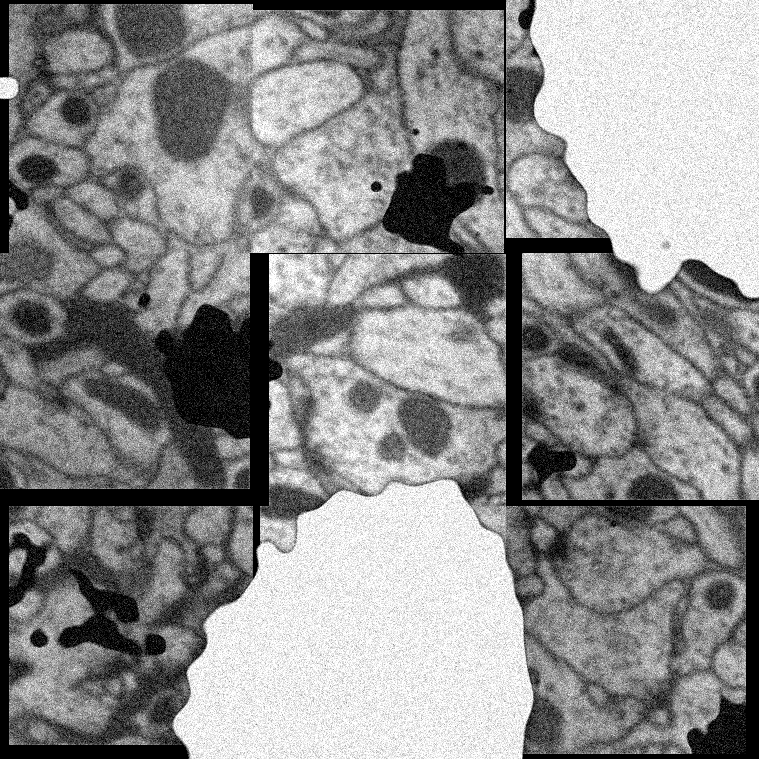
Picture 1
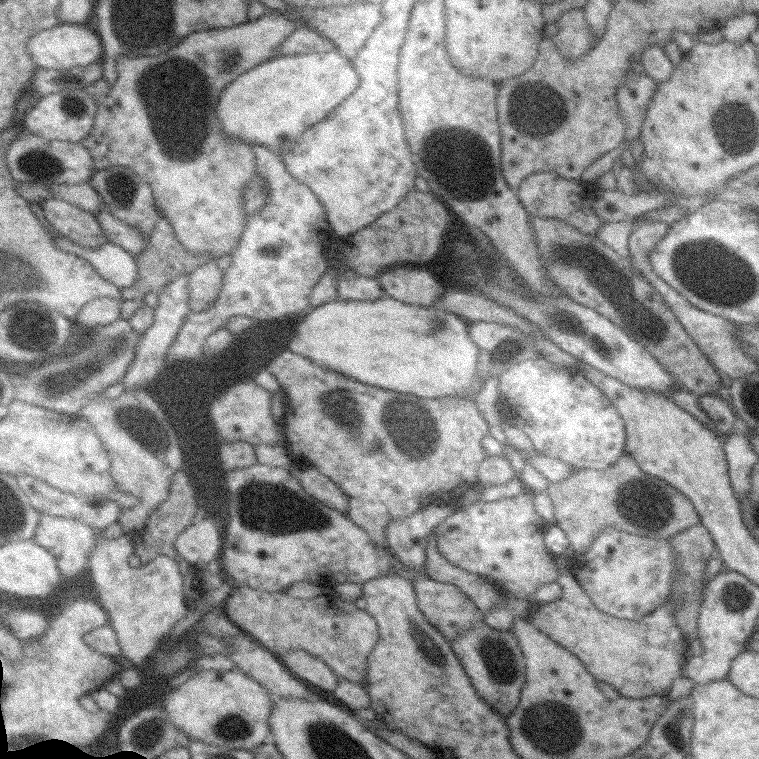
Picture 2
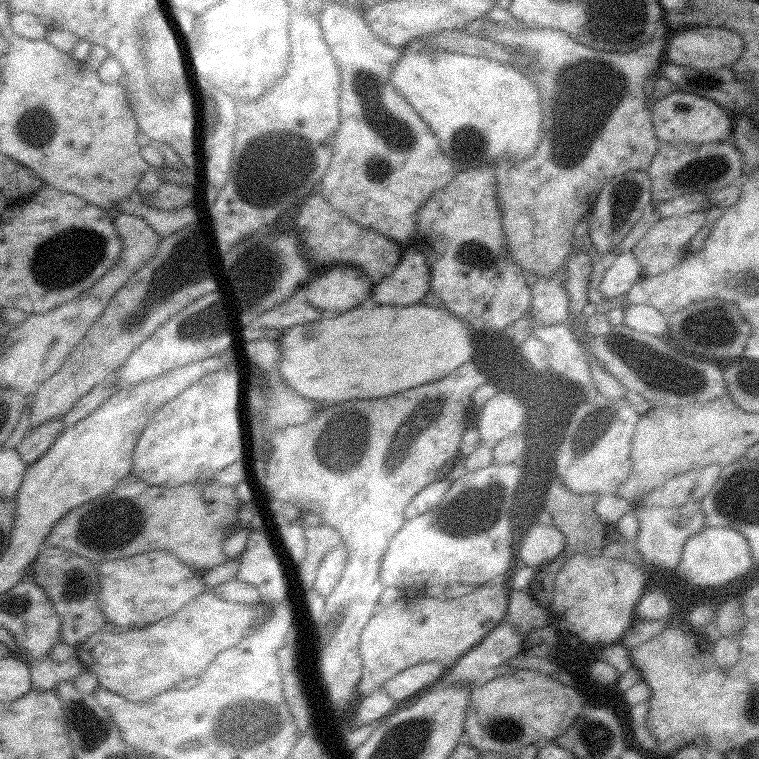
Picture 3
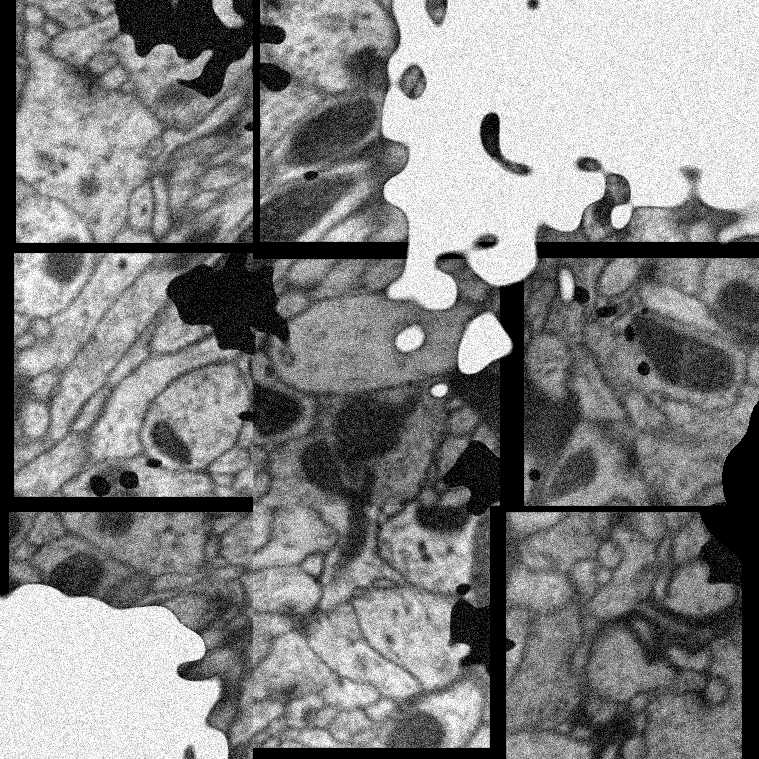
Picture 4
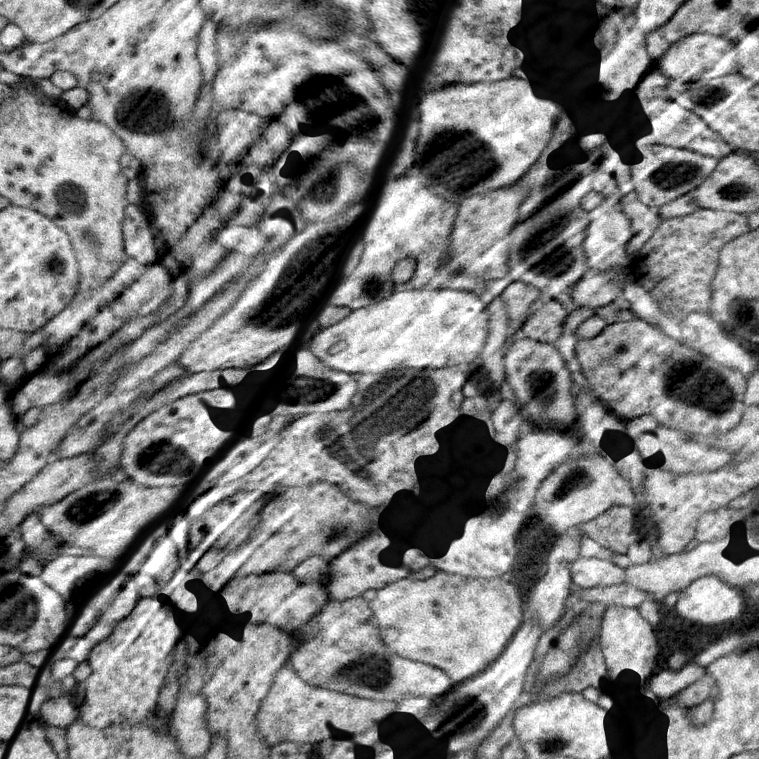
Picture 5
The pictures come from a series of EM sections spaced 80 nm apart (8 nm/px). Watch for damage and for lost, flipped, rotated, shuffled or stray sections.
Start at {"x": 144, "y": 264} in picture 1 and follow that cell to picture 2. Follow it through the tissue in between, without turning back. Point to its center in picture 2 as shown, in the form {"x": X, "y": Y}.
{"x": 164, "y": 259}

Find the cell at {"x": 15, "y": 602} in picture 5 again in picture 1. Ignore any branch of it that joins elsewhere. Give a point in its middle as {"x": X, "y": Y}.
{"x": 719, "y": 600}

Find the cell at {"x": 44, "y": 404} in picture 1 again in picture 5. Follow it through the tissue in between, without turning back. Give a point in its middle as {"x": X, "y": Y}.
{"x": 676, "y": 502}

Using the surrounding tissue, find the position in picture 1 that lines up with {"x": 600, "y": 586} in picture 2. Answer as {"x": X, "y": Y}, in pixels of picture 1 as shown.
{"x": 586, "y": 581}

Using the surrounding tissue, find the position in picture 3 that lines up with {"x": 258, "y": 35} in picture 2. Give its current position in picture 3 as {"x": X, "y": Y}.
{"x": 489, "y": 30}

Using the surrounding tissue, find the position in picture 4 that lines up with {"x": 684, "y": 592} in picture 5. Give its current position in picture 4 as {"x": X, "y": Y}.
{"x": 668, "y": 593}

